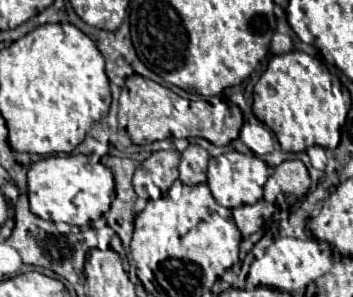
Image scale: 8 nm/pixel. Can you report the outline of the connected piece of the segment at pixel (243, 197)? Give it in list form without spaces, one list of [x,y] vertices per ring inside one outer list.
[[[227,152],[217,158],[209,160],[209,174],[207,174],[207,184],[213,192],[213,198],[225,206],[225,208],[237,208],[243,204],[255,204],[257,200],[263,198],[263,184],[269,178],[269,166],[257,158],[257,156],[247,156],[241,152]]]

